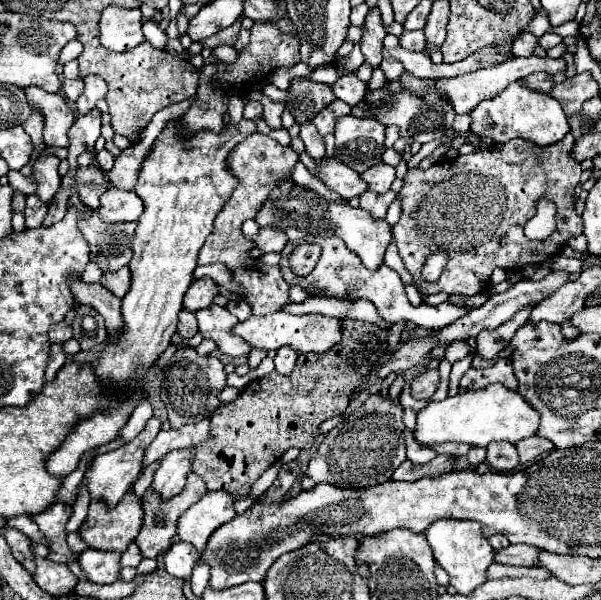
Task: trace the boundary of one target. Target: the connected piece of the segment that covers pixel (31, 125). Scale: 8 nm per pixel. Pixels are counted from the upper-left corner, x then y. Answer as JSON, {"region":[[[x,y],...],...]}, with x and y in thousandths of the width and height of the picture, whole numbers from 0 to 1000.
{"region":[[[53,185],[50,198],[47,198],[37,212],[40,212],[40,218],[53,228],[57,245],[67,245],[67,238],[70,238],[70,212],[73,212],[70,192],[63,192],[63,185]]]}

